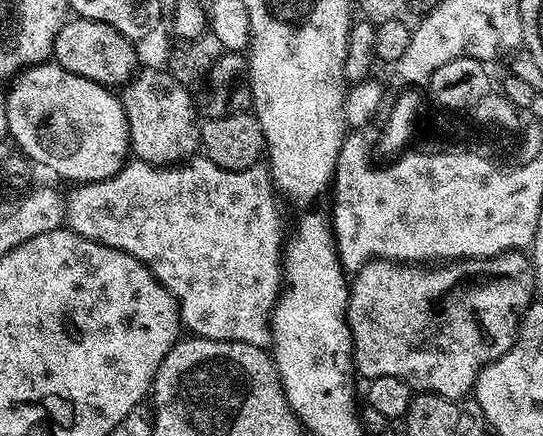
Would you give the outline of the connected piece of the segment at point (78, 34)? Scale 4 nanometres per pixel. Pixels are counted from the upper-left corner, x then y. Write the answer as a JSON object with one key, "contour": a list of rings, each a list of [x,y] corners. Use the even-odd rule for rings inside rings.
{"contour":[[[72,17],[64,22],[62,29],[58,29],[51,58],[62,69],[78,73],[78,77],[86,77],[109,89],[120,89],[138,70],[136,47],[133,40],[102,21]]]}

